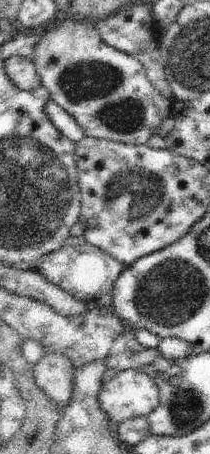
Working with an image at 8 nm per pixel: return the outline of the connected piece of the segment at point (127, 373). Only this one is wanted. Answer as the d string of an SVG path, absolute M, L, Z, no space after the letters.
M125 369L102 384L101 408L117 426L127 419L151 414L160 403L159 387L143 371Z

